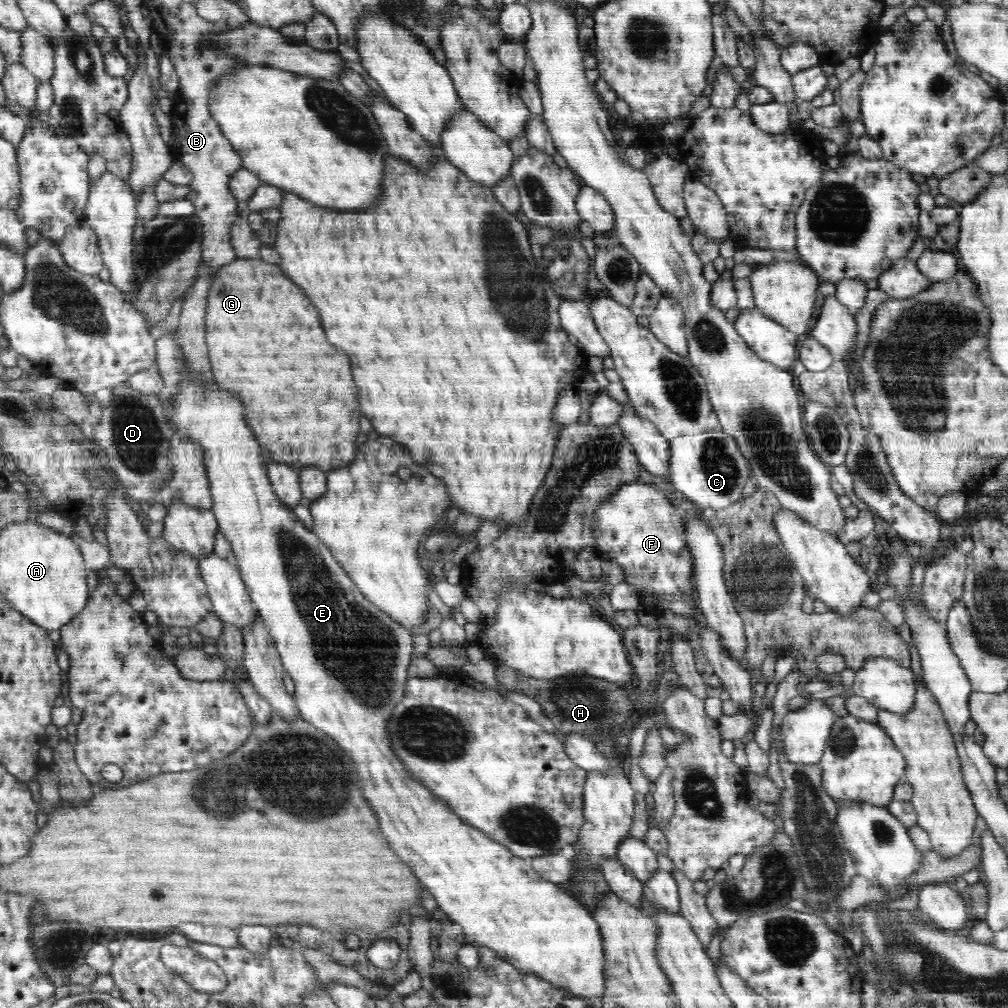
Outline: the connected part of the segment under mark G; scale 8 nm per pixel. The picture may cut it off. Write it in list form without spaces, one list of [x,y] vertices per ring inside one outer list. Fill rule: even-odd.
[[[238,257],[232,264],[213,272],[207,310],[205,341],[213,380],[217,386],[240,398],[246,424],[254,430],[256,440],[266,446],[272,460],[286,462],[299,472],[306,466],[318,466],[328,474],[334,468],[348,466],[354,458],[360,432],[358,422],[362,412],[358,390],[350,374],[348,356],[326,340],[318,310],[304,292],[282,274],[278,265],[268,264],[260,258]]]

